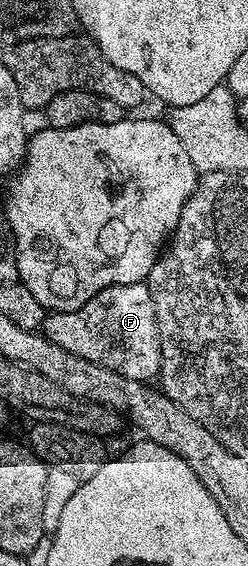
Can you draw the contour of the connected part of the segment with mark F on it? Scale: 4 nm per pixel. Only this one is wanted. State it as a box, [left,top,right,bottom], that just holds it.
[41,283,161,382]

